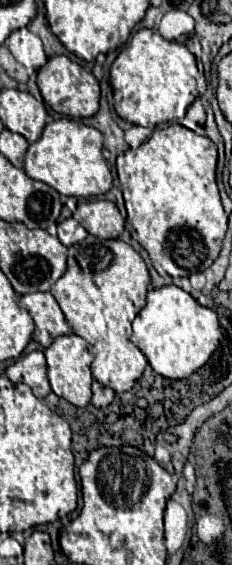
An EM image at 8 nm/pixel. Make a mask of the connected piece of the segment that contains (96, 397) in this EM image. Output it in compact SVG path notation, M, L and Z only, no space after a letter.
M97 380L93 382L93 398L91 398L91 404L93 404L95 408L105 408L105 406L109 406L111 400L113 400L113 396L115 396L115 392L113 392L111 388L99 384Z

